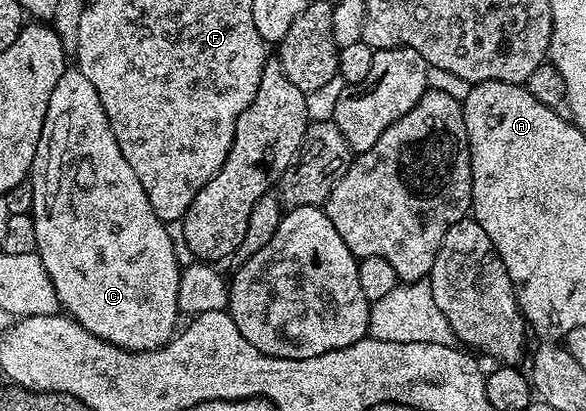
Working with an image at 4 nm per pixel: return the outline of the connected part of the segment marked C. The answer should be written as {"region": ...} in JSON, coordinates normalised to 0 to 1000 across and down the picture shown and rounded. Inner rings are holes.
{"region":[[[128,163],[111,165],[108,182],[99,192],[80,253],[78,290],[73,292],[72,328],[65,338],[65,367],[58,377],[51,450],[55,440],[55,509],[51,526],[58,543],[58,572],[61,574],[60,616],[72,630],[72,650],[78,650],[78,669],[92,689],[92,708],[99,708],[104,754],[125,781],[131,781],[154,815],[167,815],[189,839],[200,839],[210,849],[222,849],[229,859],[246,859],[253,849],[273,849],[285,839],[302,808],[300,771],[309,769],[307,737],[307,640],[304,608],[287,569],[287,550],[270,523],[263,523],[263,504],[256,504],[256,484],[249,484],[249,465],[242,465],[242,445],[235,445],[235,426],[229,426],[229,406],[215,397],[215,377],[208,377],[208,358],[201,358],[201,338],[195,338],[195,319],[181,287],[179,263],[174,260],[167,221],[154,202],[147,182],[140,182],[137,168]]]}

